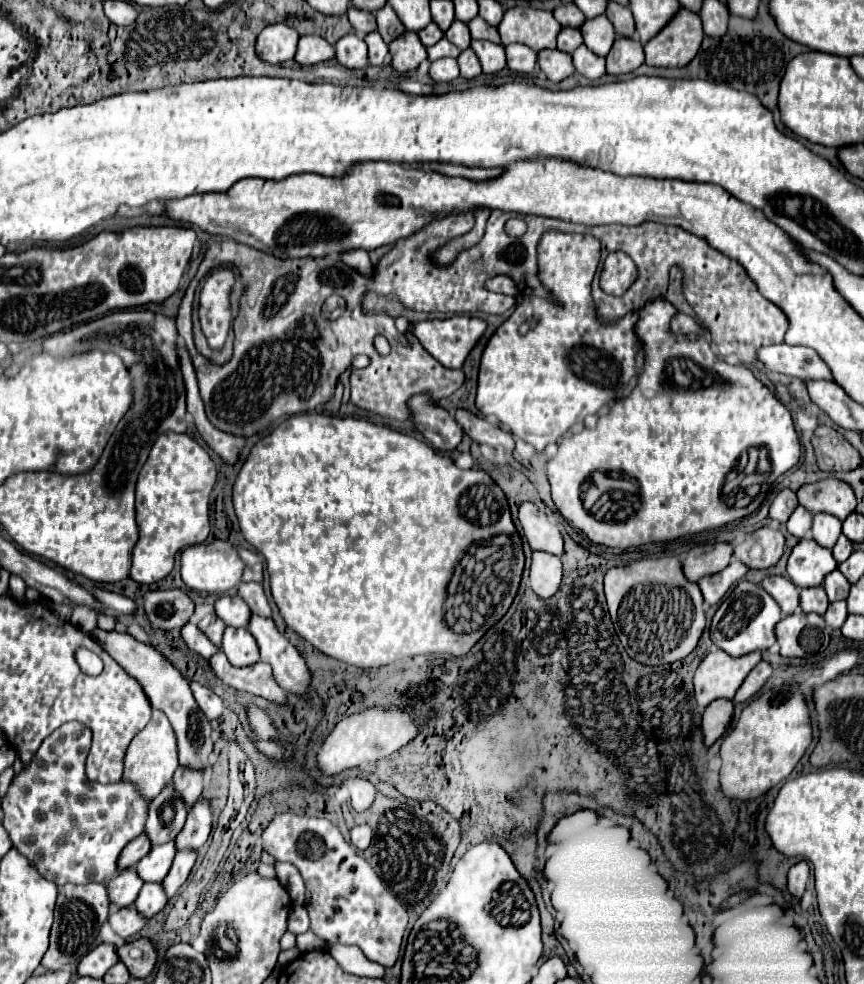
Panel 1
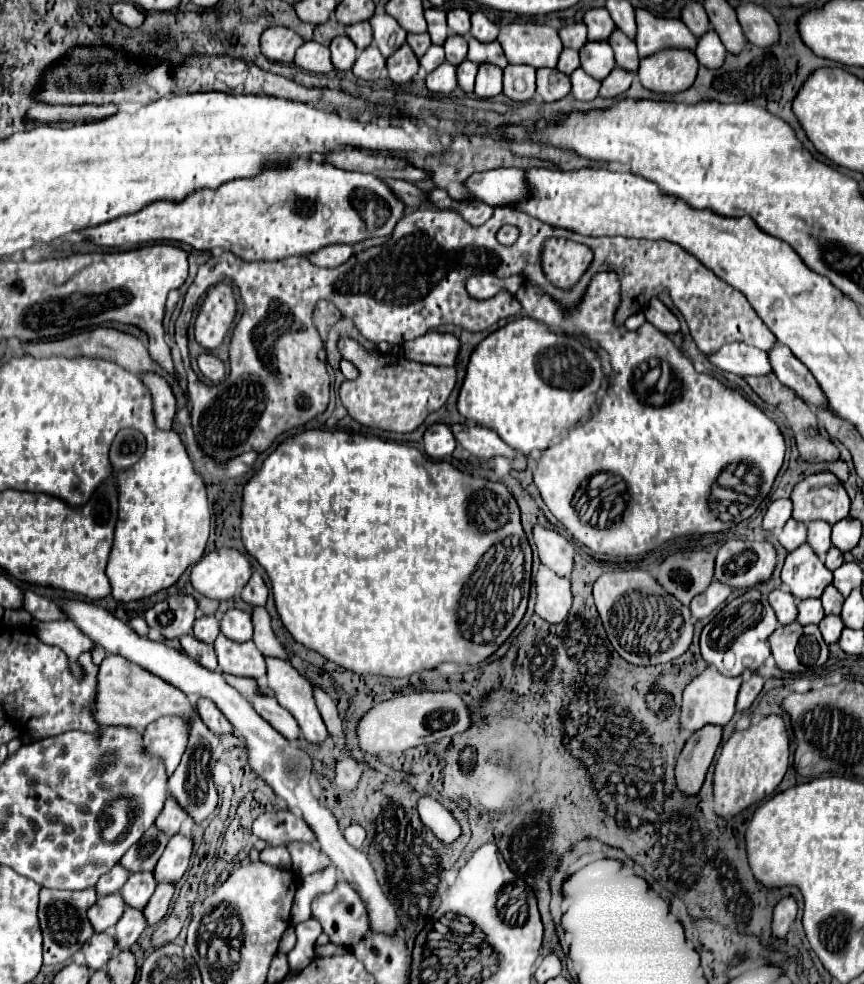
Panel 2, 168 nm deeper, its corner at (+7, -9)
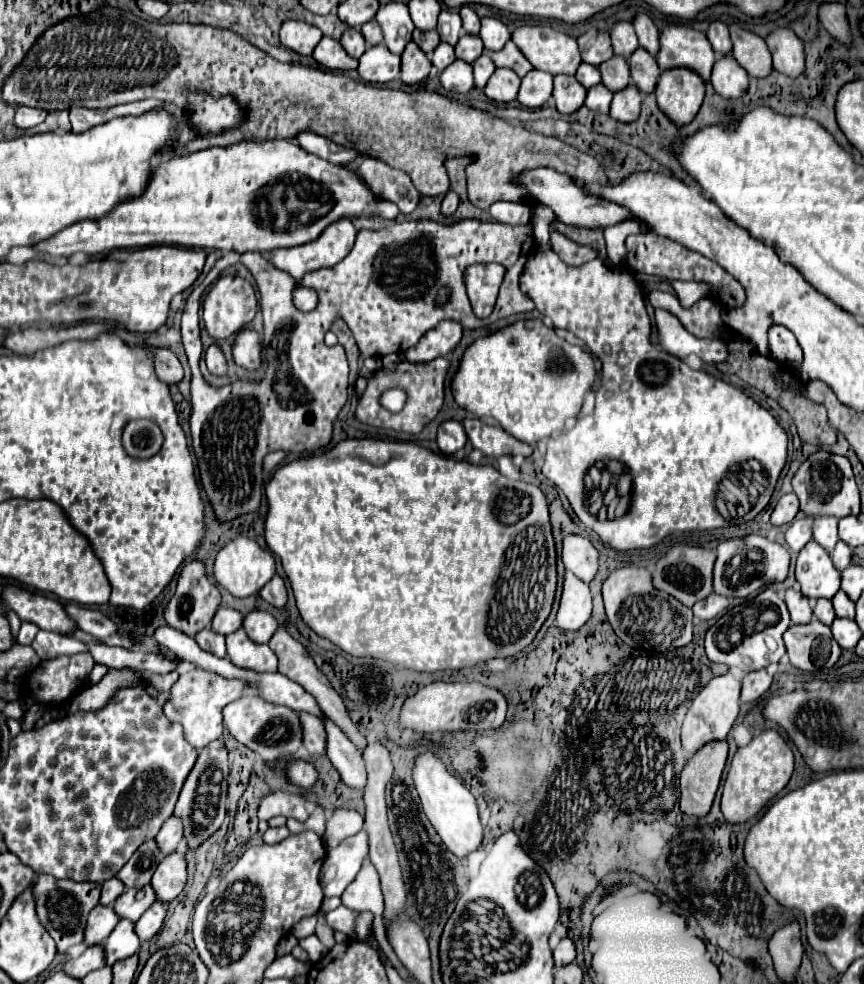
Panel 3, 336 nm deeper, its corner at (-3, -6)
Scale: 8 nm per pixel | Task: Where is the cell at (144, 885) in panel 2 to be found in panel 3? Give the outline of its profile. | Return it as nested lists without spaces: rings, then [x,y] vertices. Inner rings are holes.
[[[150,884],[144,888],[136,888],[136,890],[124,890],[114,902],[114,912],[122,920],[136,922],[148,910],[148,906],[154,904],[154,900],[156,898],[152,898]]]

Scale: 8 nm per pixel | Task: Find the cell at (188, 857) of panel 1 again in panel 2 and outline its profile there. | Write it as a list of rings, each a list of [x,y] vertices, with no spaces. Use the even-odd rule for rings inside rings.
[[[166,881],[158,883],[154,895],[150,897],[150,903],[144,907],[144,913],[146,913],[148,925],[158,923],[158,921],[166,915],[172,895],[174,895],[174,883],[166,883]]]

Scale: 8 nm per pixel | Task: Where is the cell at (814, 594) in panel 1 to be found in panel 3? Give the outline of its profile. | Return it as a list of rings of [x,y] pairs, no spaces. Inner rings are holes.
[[[818,600],[816,602],[816,608],[814,608],[814,616],[820,620],[820,622],[824,622],[826,626],[830,626],[832,622],[834,622],[834,618],[836,618],[836,612],[834,612],[834,606],[832,606],[832,602],[830,600]]]

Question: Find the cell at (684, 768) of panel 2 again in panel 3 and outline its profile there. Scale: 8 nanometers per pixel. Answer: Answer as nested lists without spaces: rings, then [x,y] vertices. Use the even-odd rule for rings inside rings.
[[[726,742],[702,746],[680,774],[680,810],[688,816],[706,816],[714,802],[728,756]]]

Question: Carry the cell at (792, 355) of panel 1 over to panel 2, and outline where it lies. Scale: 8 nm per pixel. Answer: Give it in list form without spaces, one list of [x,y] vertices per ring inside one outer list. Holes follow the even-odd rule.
[[[742,343],[724,345],[718,353],[710,355],[710,361],[716,367],[742,377],[764,377],[774,371],[766,351]]]

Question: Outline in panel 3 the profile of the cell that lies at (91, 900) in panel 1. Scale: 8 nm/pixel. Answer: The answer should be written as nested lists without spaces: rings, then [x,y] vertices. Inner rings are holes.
[[[38,874],[32,882],[32,894],[36,902],[36,914],[46,932],[54,938],[58,952],[66,952],[70,946],[82,942],[84,920],[90,910],[100,900],[100,884],[98,882],[74,882],[74,880],[58,880],[48,874]]]

